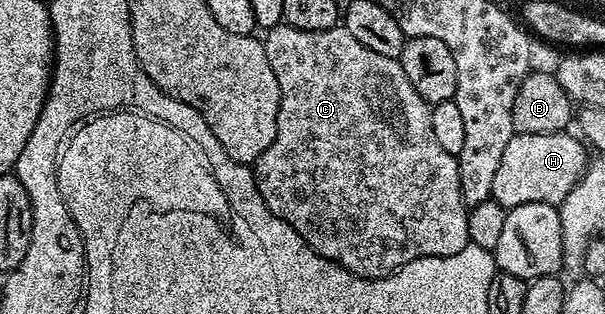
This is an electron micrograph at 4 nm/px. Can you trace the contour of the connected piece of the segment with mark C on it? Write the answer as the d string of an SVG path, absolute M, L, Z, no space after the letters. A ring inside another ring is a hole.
M281 22L275 27L266 28L262 40L265 57L269 57L269 65L273 65L273 77L277 77L279 112L277 137L273 137L273 145L269 145L269 149L265 149L261 157L257 157L253 170L257 189L261 197L265 197L265 205L269 205L271 212L288 223L321 257L350 271L352 275L360 275L363 279L383 279L421 257L449 257L453 253L461 253L461 249L465 249L469 242L469 208L461 197L459 160L456 156L445 153L445 149L441 149L441 144L433 138L431 107L421 97L421 93L413 89L399 60L381 57L381 53L365 49L365 45L361 45L361 41L357 41L357 37L353 37L353 33L349 33L342 25L324 31L302 31Z

